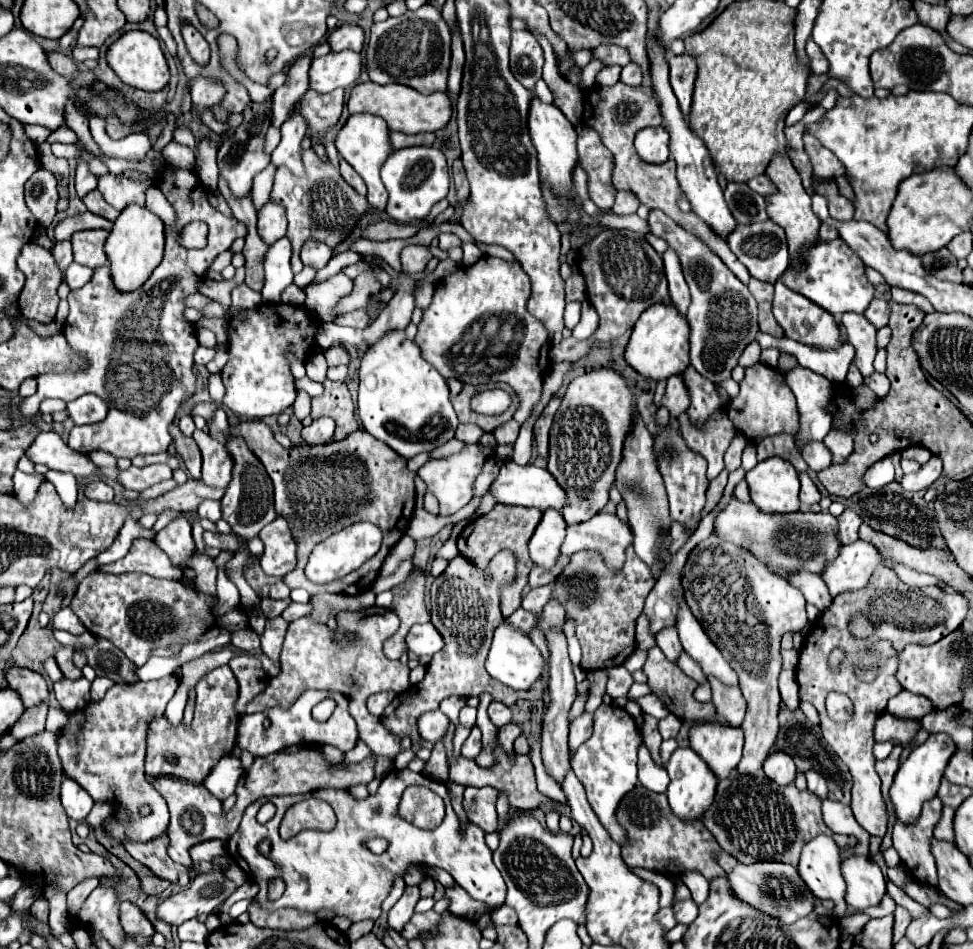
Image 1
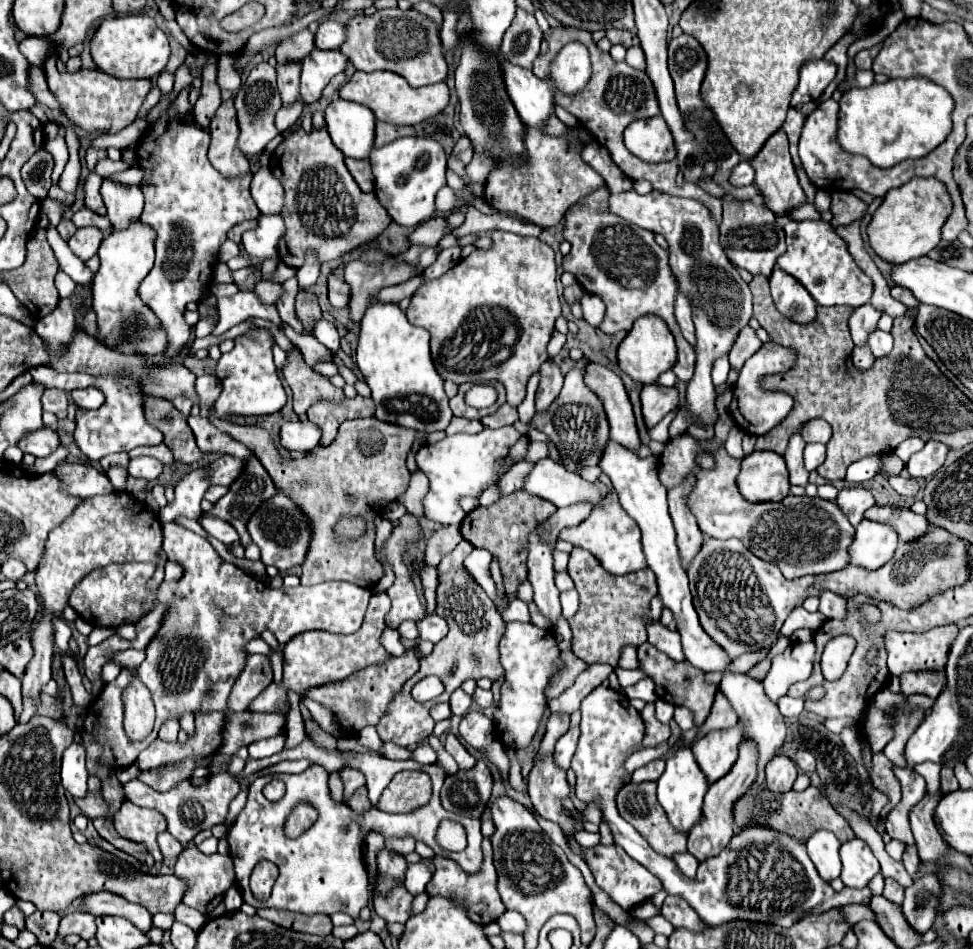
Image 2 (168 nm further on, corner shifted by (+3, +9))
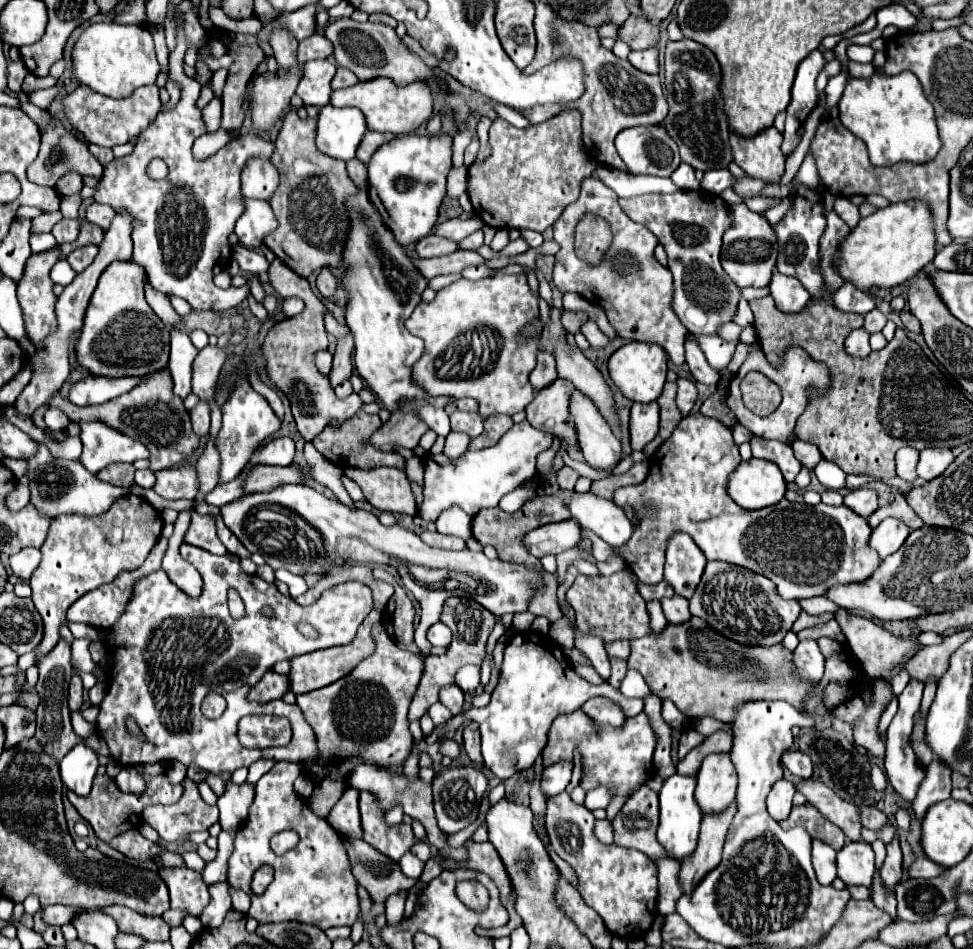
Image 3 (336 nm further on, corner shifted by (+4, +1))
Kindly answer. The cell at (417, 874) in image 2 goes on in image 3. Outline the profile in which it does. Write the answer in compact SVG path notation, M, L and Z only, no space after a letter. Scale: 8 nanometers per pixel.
M412 852L404 854L402 860L400 860L400 868L404 872L404 876L412 878L412 880L418 880L422 876L422 870L424 870L424 862L418 860Z

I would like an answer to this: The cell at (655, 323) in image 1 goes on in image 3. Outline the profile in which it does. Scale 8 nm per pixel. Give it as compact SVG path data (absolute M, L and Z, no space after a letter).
M628 342L610 356L608 372L626 398L630 398L632 402L648 404L662 394L662 386L666 382L666 372L668 372L668 354L664 352L664 348L652 342L644 342L644 344Z

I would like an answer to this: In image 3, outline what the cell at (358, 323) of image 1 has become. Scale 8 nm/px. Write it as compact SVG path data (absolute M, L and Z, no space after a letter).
M322 270L322 272L318 274L316 288L320 290L320 294L322 294L324 298L332 298L332 296L336 294L336 290L338 290L338 280L336 280L336 276L334 276L330 270Z

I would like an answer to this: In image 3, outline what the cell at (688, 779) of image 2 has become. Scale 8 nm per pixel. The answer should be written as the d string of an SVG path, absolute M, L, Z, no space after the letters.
M674 774L664 780L660 790L660 826L658 826L658 840L660 844L672 854L676 860L692 854L698 840L698 828L702 820L702 810L694 798L696 778L694 776L680 776Z

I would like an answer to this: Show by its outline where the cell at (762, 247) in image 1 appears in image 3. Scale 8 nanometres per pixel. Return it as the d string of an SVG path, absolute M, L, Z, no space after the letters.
M744 202L730 204L730 220L732 220L732 226L724 232L724 244L720 254L724 272L738 284L738 288L768 286L772 270L776 266L776 256L778 256L778 240L776 240L774 228L762 214L748 210Z

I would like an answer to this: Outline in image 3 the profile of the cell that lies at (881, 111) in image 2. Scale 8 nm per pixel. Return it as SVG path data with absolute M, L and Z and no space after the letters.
M904 70L896 76L874 72L872 78L852 78L838 102L840 122L860 140L864 140L874 166L892 166L898 162L926 164L938 154L942 140L936 128L936 114L928 102L920 80Z

